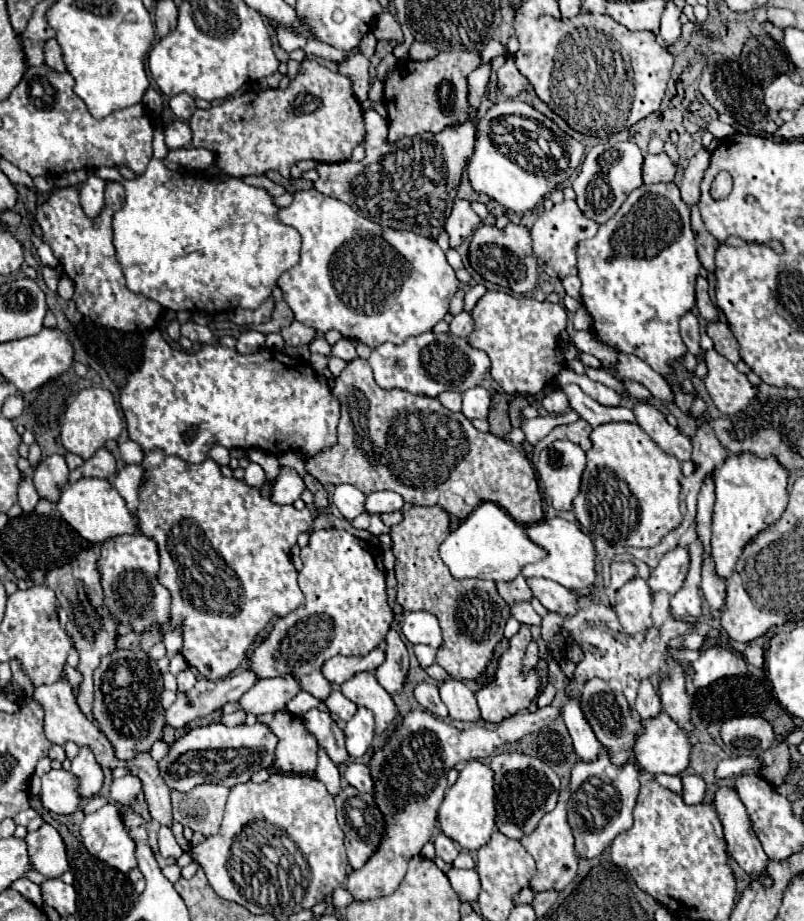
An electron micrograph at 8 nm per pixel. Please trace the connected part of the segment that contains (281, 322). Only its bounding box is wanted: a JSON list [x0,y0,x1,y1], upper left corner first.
[249,287,295,333]

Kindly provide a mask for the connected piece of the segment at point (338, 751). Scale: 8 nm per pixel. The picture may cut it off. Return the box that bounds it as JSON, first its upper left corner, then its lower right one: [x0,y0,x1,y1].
[299,709,349,767]

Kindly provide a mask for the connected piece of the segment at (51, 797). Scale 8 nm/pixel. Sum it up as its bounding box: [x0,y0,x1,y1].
[41,769,81,815]

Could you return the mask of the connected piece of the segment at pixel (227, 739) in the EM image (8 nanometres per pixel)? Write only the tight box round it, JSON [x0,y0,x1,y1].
[159,723,277,791]

